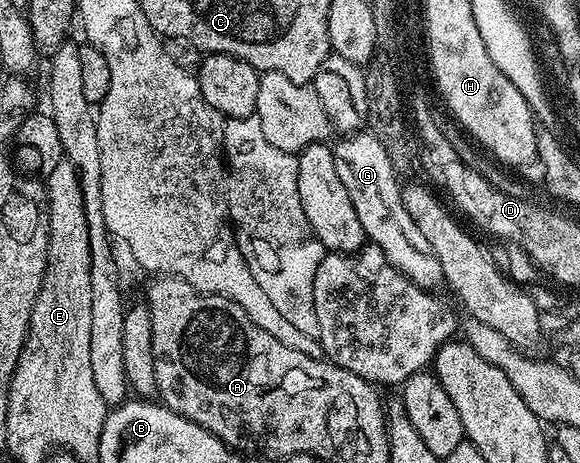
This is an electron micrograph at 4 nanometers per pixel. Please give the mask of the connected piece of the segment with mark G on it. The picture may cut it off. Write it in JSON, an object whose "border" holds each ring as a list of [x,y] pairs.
{"border":[[[362,129],[338,140],[338,143],[332,144],[335,173],[339,173],[339,181],[343,181],[347,197],[351,197],[351,205],[355,205],[355,214],[359,216],[359,225],[363,225],[366,240],[372,246],[383,249],[390,265],[396,271],[402,271],[415,285],[426,289],[442,286],[445,283],[443,269],[427,237],[419,233],[411,213],[407,213],[403,205],[402,184],[391,165],[391,157],[387,157],[387,149],[383,149],[381,142],[369,129]]]}

